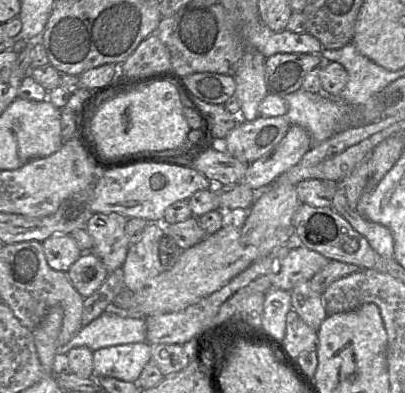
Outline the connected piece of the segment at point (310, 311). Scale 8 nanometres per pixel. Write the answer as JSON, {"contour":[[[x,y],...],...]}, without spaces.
{"contour":[[[310,281],[297,283],[291,290],[291,303],[303,321],[318,332],[322,322],[328,316],[323,305],[323,295],[311,288]]]}

